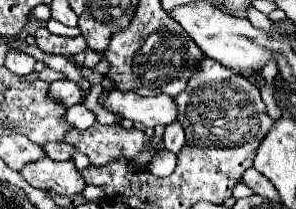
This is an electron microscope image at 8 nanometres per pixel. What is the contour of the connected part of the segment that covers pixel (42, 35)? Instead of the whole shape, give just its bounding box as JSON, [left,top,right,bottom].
[35,27,87,55]

